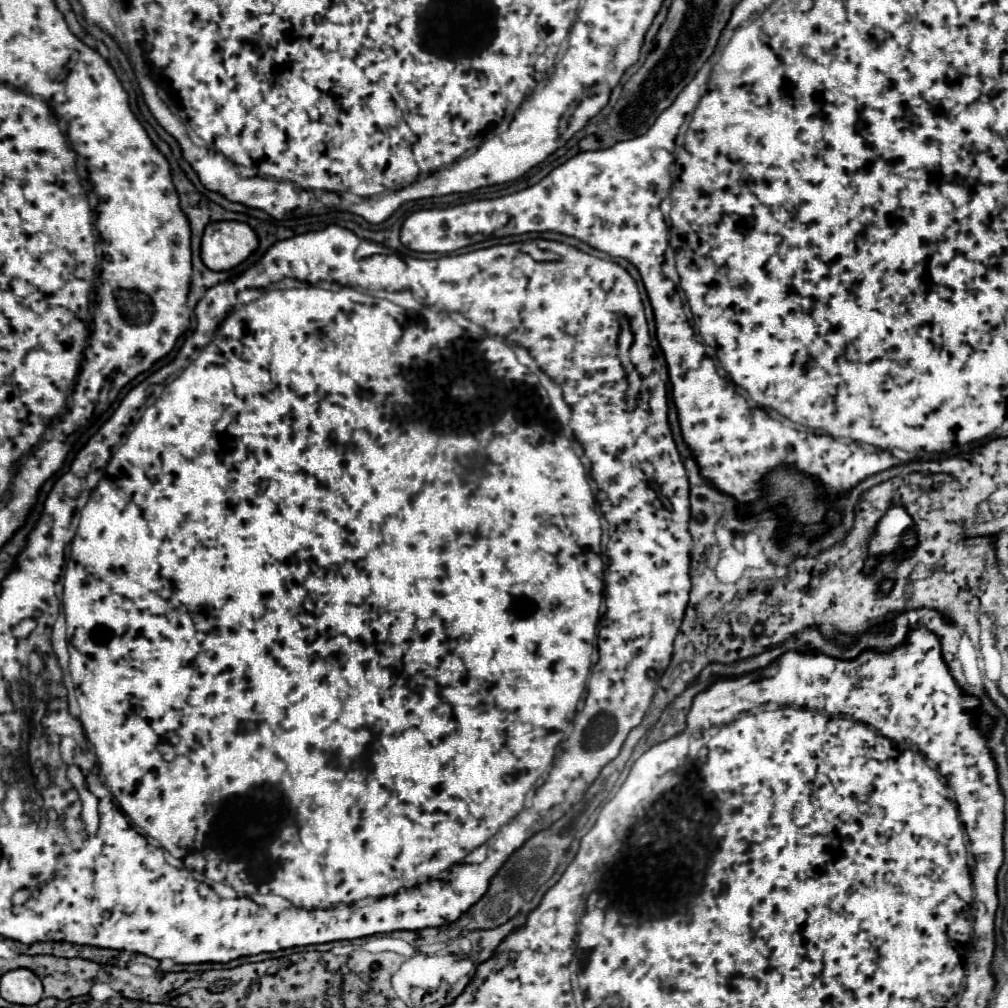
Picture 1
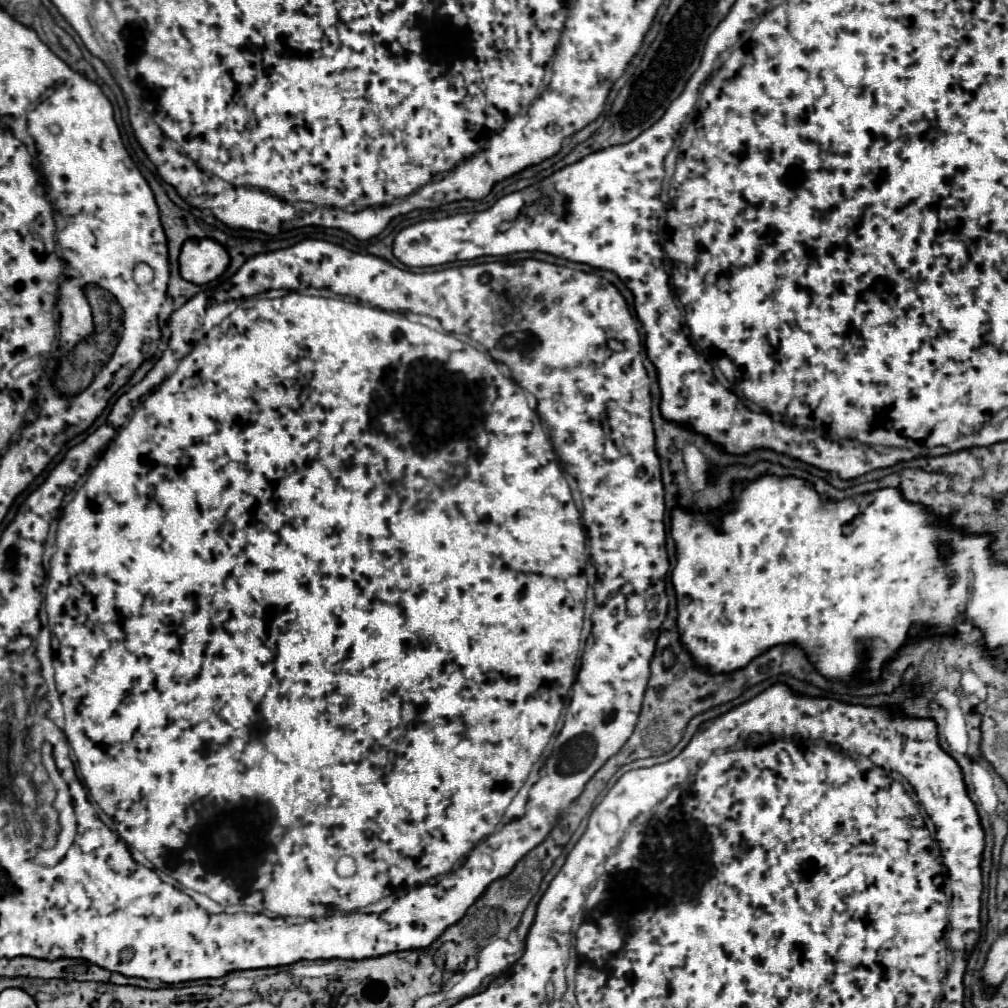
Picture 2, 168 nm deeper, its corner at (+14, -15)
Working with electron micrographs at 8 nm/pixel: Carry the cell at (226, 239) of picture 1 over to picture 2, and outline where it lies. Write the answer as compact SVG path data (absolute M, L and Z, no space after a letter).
M210 238L186 240L180 252L180 274L194 284L208 284L228 268L228 252Z

